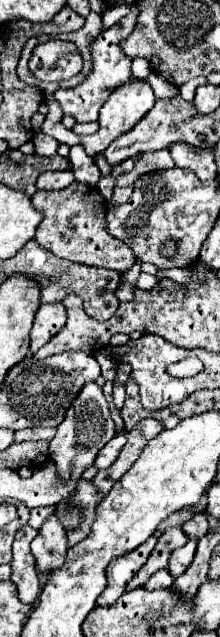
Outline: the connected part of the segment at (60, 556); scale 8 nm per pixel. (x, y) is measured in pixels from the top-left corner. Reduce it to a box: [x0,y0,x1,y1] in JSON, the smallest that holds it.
[31,514,67,574]

